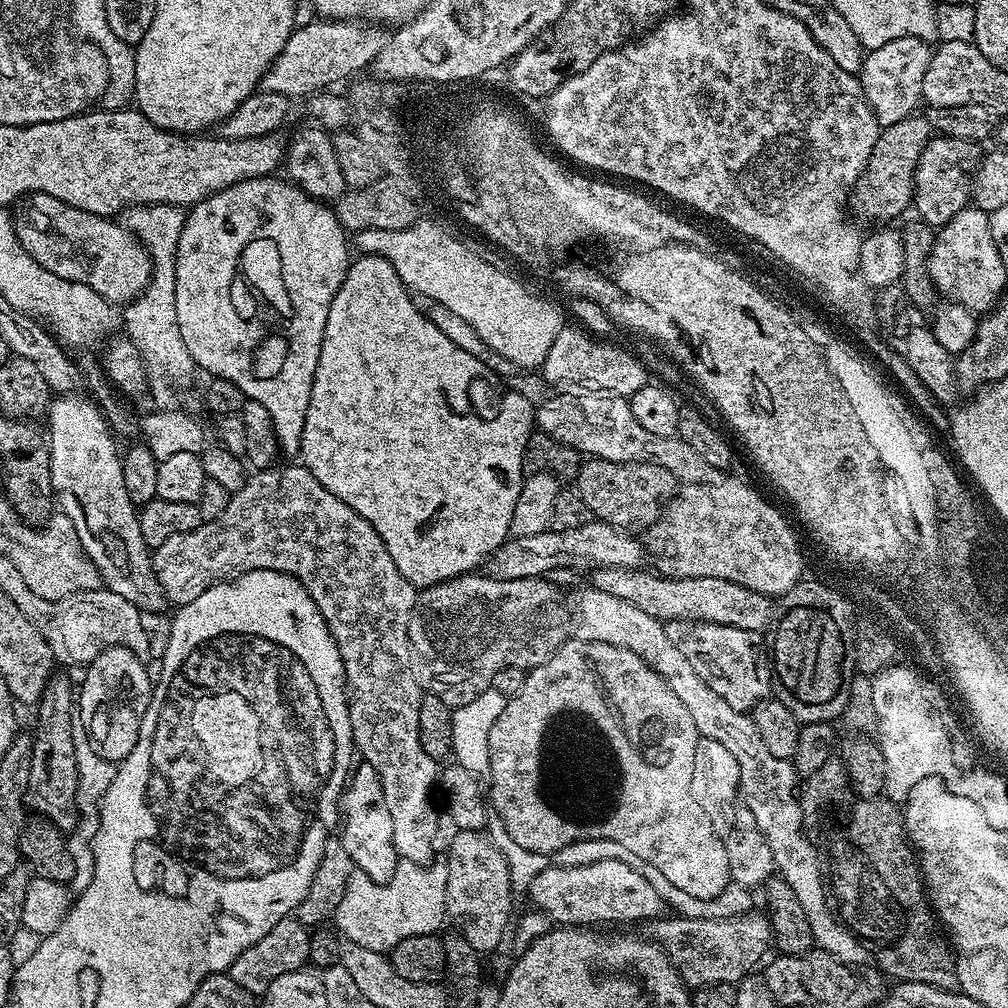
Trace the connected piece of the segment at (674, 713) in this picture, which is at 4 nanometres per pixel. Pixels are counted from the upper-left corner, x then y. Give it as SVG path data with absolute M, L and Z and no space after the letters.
M579 638L565 639L552 657L525 675L524 685L514 697L514 704L520 712L548 712L548 716L511 716L505 711L498 714L498 722L490 726L490 766L488 767L490 777L492 776L490 804L495 815L510 834L510 838L514 838L514 842L518 842L522 850L553 854L552 852L562 851L567 844L569 847L583 840L606 838L610 842L622 842L626 850L631 850L632 853L638 854L638 858L650 862L650 866L662 870L662 874L666 874L666 879L674 882L678 890L683 890L686 894L694 894L694 898L714 898L728 888L730 877L723 839L718 835L718 830L712 825L710 818L702 814L702 806L698 806L698 802L692 797L690 786L694 750L701 737L700 731L694 726L694 718L690 718L690 710L682 706L678 694L674 694L674 690L666 686L662 677L641 656L606 642Z

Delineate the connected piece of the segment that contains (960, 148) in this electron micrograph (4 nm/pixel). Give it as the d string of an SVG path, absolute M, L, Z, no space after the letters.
M933 135L928 145L922 150L916 167L916 185L912 191L914 212L924 223L934 230L939 230L954 214L969 207L972 200L972 185L982 159L981 145L977 141L966 141Z

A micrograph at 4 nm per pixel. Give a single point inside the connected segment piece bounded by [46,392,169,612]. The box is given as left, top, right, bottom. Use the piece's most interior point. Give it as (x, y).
(86, 475)

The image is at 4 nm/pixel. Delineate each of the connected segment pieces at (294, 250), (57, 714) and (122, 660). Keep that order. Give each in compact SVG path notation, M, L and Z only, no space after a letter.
M273 174L242 180L221 192L205 197L187 209L176 255L176 325L182 334L182 342L186 342L186 350L190 350L193 365L197 369L205 368L209 377L221 376L234 382L234 386L238 386L247 399L262 402L272 419L281 453L285 457L288 455L288 458L296 458L300 455L300 439L306 422L306 410L310 406L314 370L318 366L318 354L322 350L326 314L330 314L330 302L334 302L334 294L338 294L338 286L342 286L348 273L350 240L345 228L340 224L340 219L327 203L315 200L291 180L279 180L278 177L279 175Z
M54 674L48 680L40 703L35 705L36 732L31 733L30 778L24 791L24 803L37 817L48 820L65 834L73 833L81 823L76 796L80 792L74 748L74 684Z
M107 648L94 658L91 664L83 669L84 681L78 684L78 716L83 727L88 729L89 742L92 749L102 758L113 762L125 760L134 750L134 742L138 742L138 730L142 726L142 718L152 701L153 677L148 677L145 661L139 660L134 653L125 648Z

